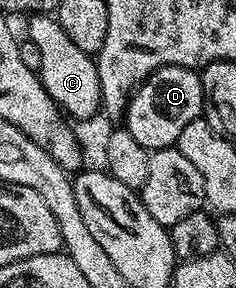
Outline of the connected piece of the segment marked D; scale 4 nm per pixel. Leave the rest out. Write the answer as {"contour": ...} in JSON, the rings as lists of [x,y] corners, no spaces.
{"contour":[[[167,65],[151,73],[151,75],[139,85],[131,99],[128,100],[128,108],[123,114],[122,120],[124,120],[123,124],[130,131],[130,135],[134,135],[134,139],[138,139],[138,143],[142,143],[142,147],[146,147],[151,151],[153,149],[173,148],[173,146],[177,144],[182,131],[184,131],[190,123],[200,119],[203,112],[204,92],[202,91],[199,72],[194,69],[187,69],[181,65]]]}

